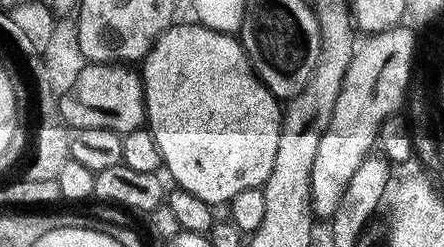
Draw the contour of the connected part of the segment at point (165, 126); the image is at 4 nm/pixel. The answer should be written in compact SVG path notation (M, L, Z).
M197 21L175 22L154 42L140 74L146 90L148 129L162 153L165 170L170 170L181 190L196 193L200 201L229 204L236 193L268 181L272 161L276 161L276 145L280 145L283 108L258 78L246 50L233 34L214 31Z

